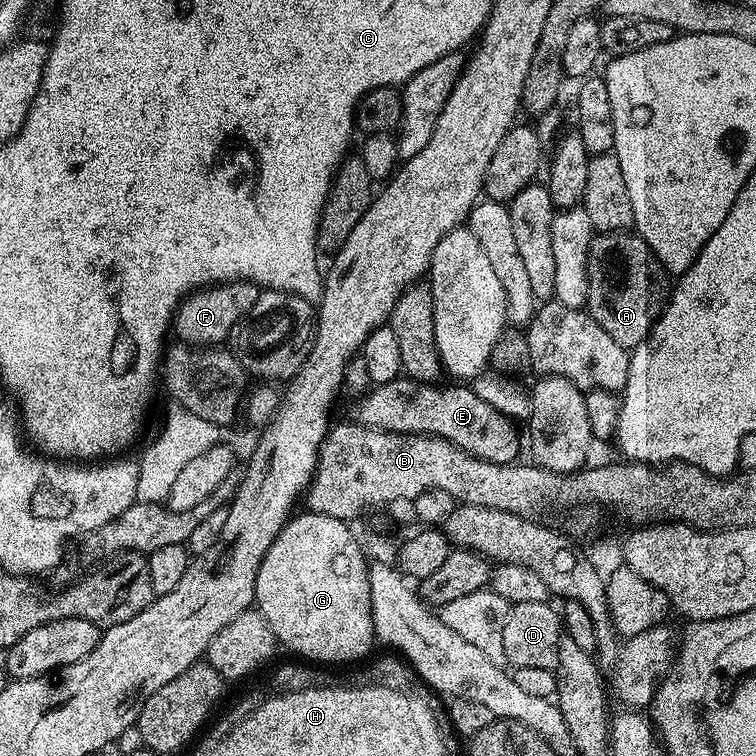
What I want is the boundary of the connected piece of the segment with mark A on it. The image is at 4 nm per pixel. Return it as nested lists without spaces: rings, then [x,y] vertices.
[[[625,230],[623,232],[601,232],[593,235],[592,241],[590,242],[590,250],[588,251],[588,303],[586,305],[586,311],[592,316],[595,322],[598,322],[599,326],[602,326],[603,330],[606,330],[606,332],[610,334],[611,338],[614,338],[614,342],[616,342],[618,346],[631,350],[637,348],[647,336],[651,336],[652,327],[656,324],[656,319],[659,318],[661,312],[663,312],[665,304],[668,303],[669,295],[669,273],[664,271],[663,266],[658,262],[658,258],[650,250],[650,246],[646,246],[646,242],[639,234],[632,230]]]

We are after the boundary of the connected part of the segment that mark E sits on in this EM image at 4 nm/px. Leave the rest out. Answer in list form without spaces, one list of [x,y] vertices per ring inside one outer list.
[[[397,378],[395,380],[391,380],[390,382],[386,382],[385,384],[375,385],[367,394],[359,397],[355,401],[356,403],[356,416],[354,416],[355,423],[357,424],[365,424],[367,428],[381,428],[382,430],[386,430],[387,432],[407,432],[409,434],[415,434],[417,436],[437,436],[438,438],[442,438],[446,442],[450,442],[454,446],[458,446],[462,449],[465,454],[468,456],[473,456],[474,458],[478,458],[479,460],[485,460],[486,462],[494,462],[495,464],[511,464],[513,461],[517,459],[516,456],[520,452],[520,436],[516,433],[516,428],[511,419],[509,417],[504,416],[498,410],[494,410],[494,406],[490,406],[490,402],[482,402],[482,398],[478,398],[478,394],[468,386],[456,386],[460,388],[436,388],[435,383],[424,384],[421,380],[410,380],[407,378]]]

